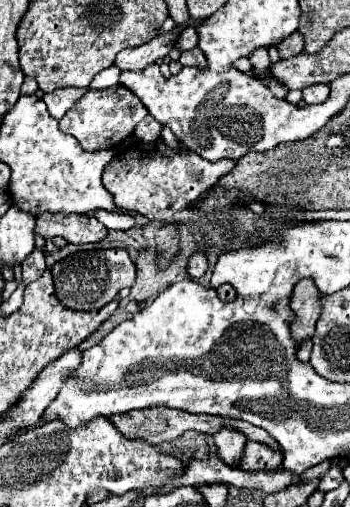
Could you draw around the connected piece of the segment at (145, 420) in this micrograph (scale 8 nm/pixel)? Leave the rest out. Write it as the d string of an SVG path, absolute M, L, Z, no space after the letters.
M155 405L155 407L147 407L147 409L137 409L137 411L131 411L131 413L121 413L121 415L111 415L109 421L119 429L119 433L127 439L141 439L141 441L147 441L149 445L161 445L161 443L169 443L173 439L177 439L183 431L187 429L193 429L193 431L199 431L199 433L209 433L209 435L215 435L221 427L225 425L231 425L239 431L243 431L249 439L253 441L263 441L267 443L269 447L279 447L275 443L275 439L271 439L271 435L265 431L265 429L259 429L259 427L253 427L245 421L237 421L237 419L225 419L225 417L211 417L211 415L195 415L195 413L187 413L187 411L179 411L179 409L171 409L171 407L165 407L165 405Z

